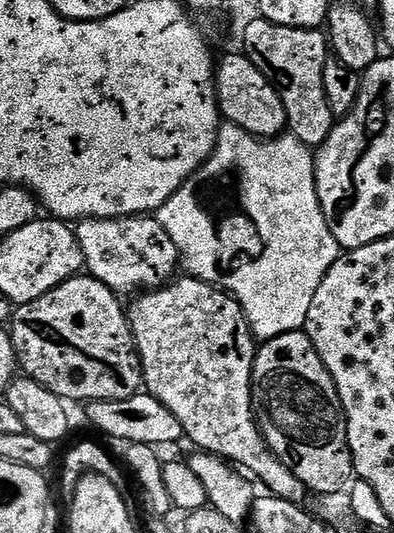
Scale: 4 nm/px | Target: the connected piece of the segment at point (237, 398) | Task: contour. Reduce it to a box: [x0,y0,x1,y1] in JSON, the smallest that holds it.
[128,274,308,505]

